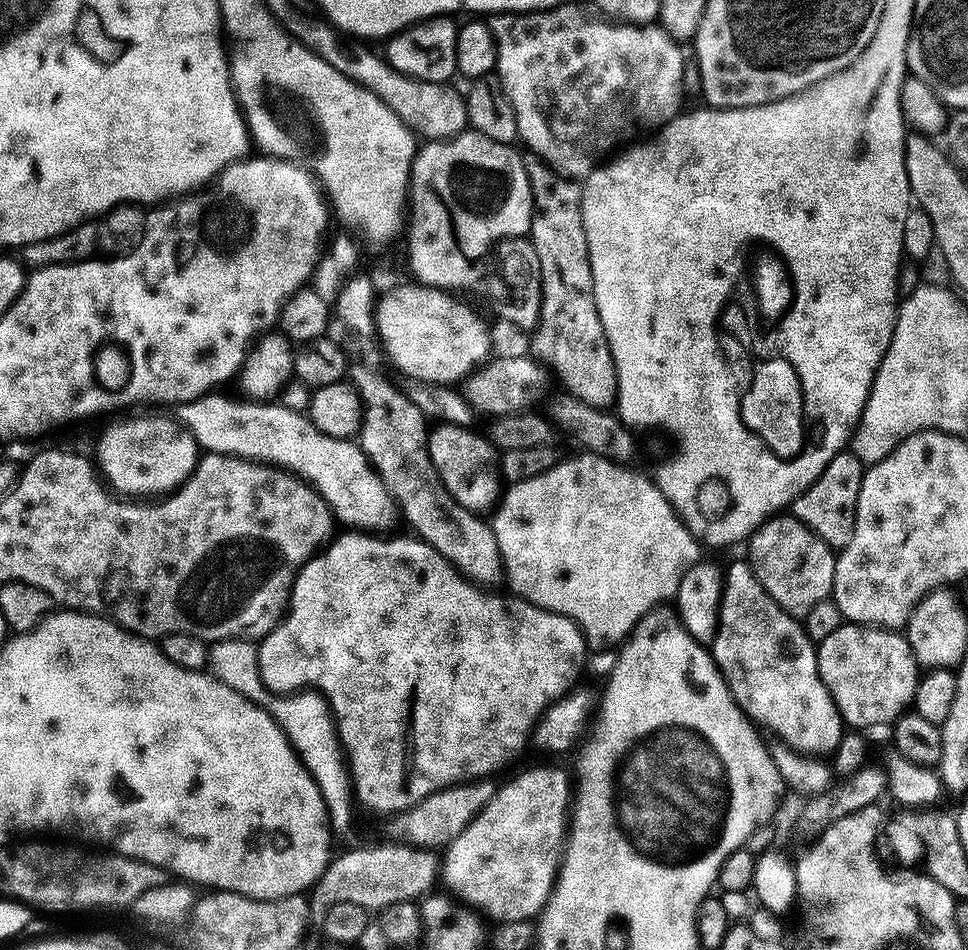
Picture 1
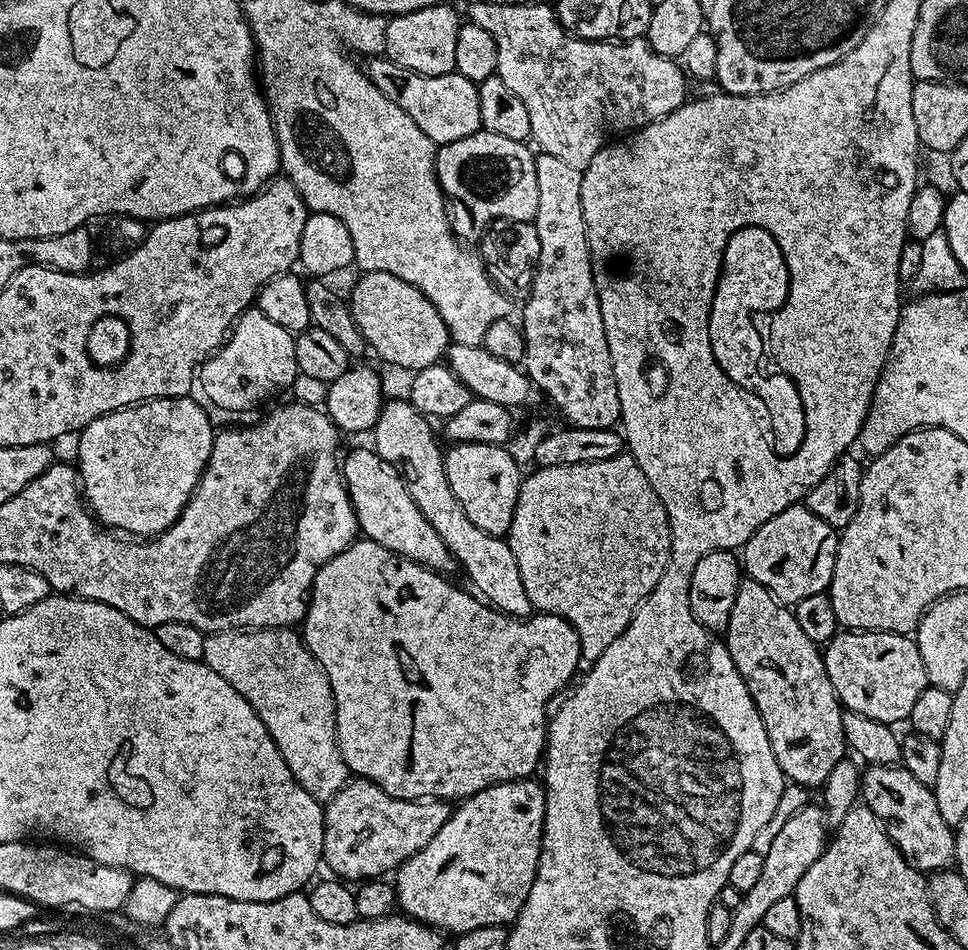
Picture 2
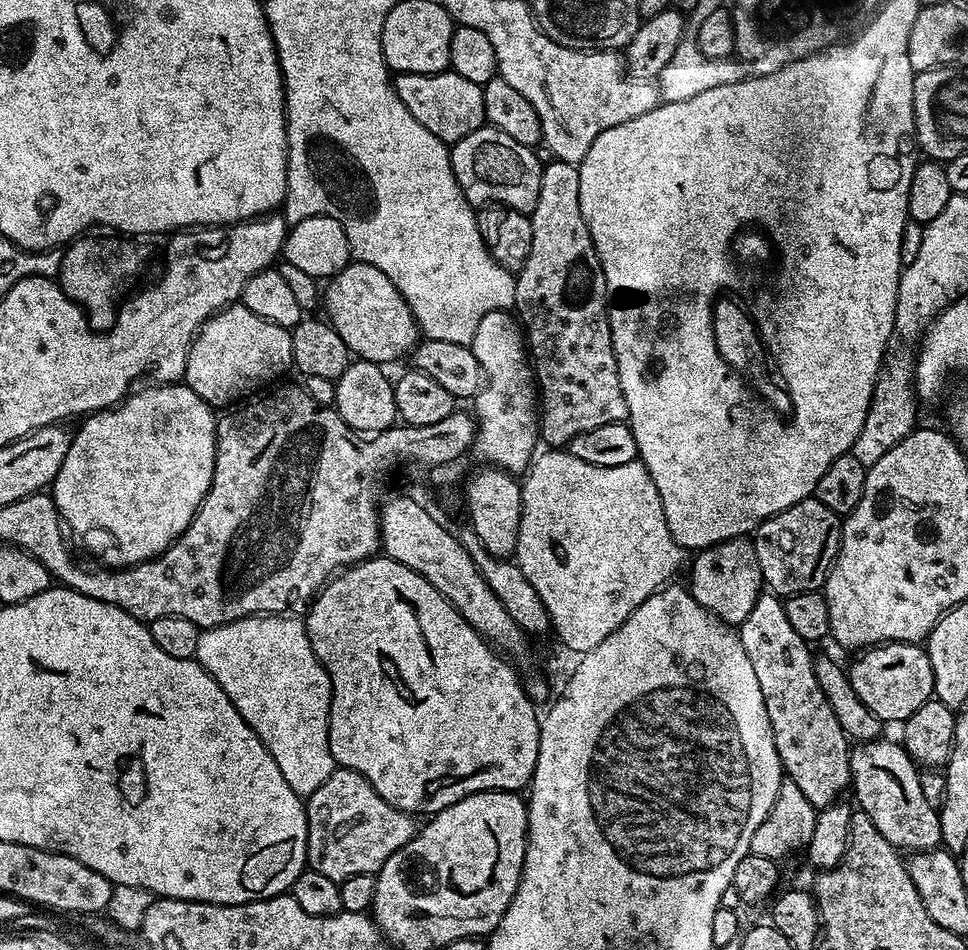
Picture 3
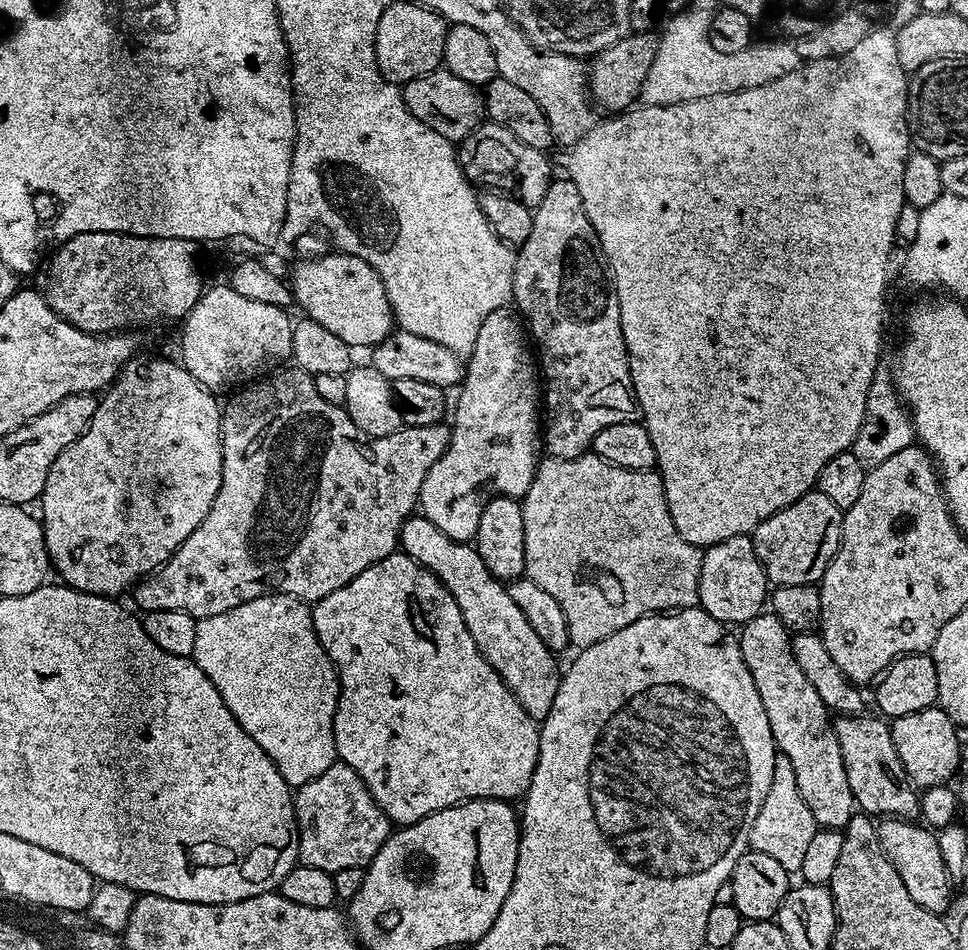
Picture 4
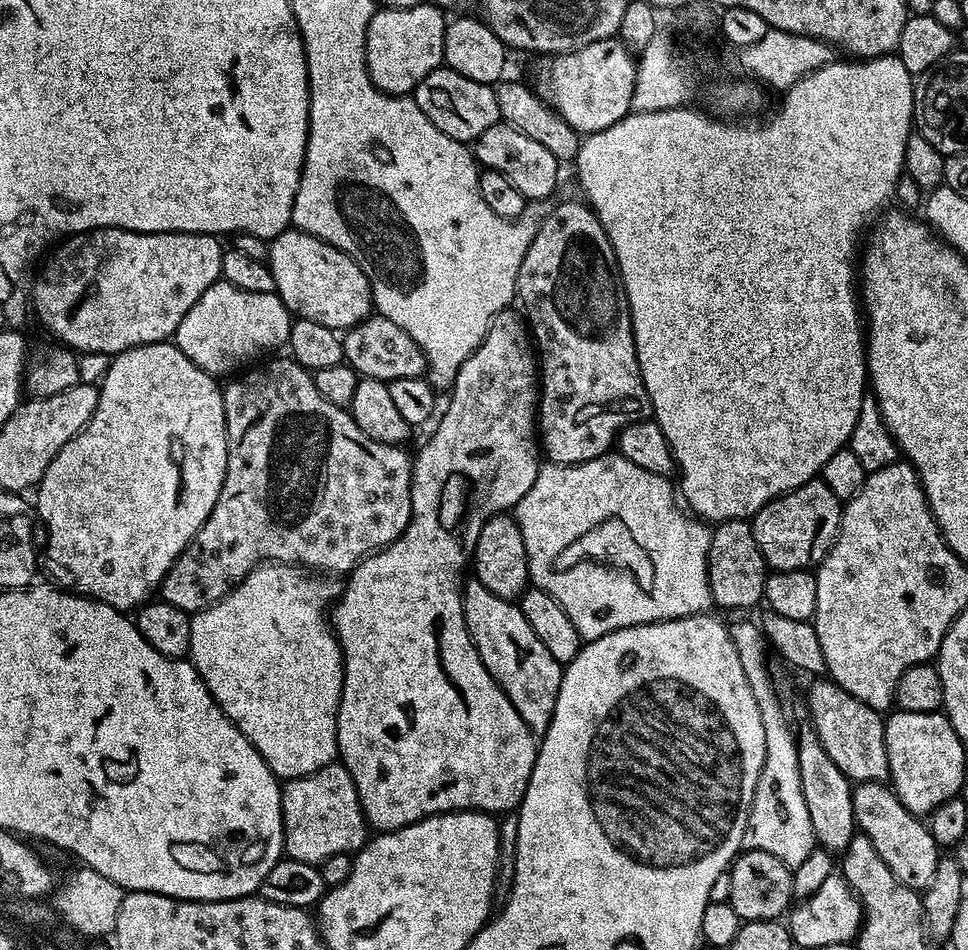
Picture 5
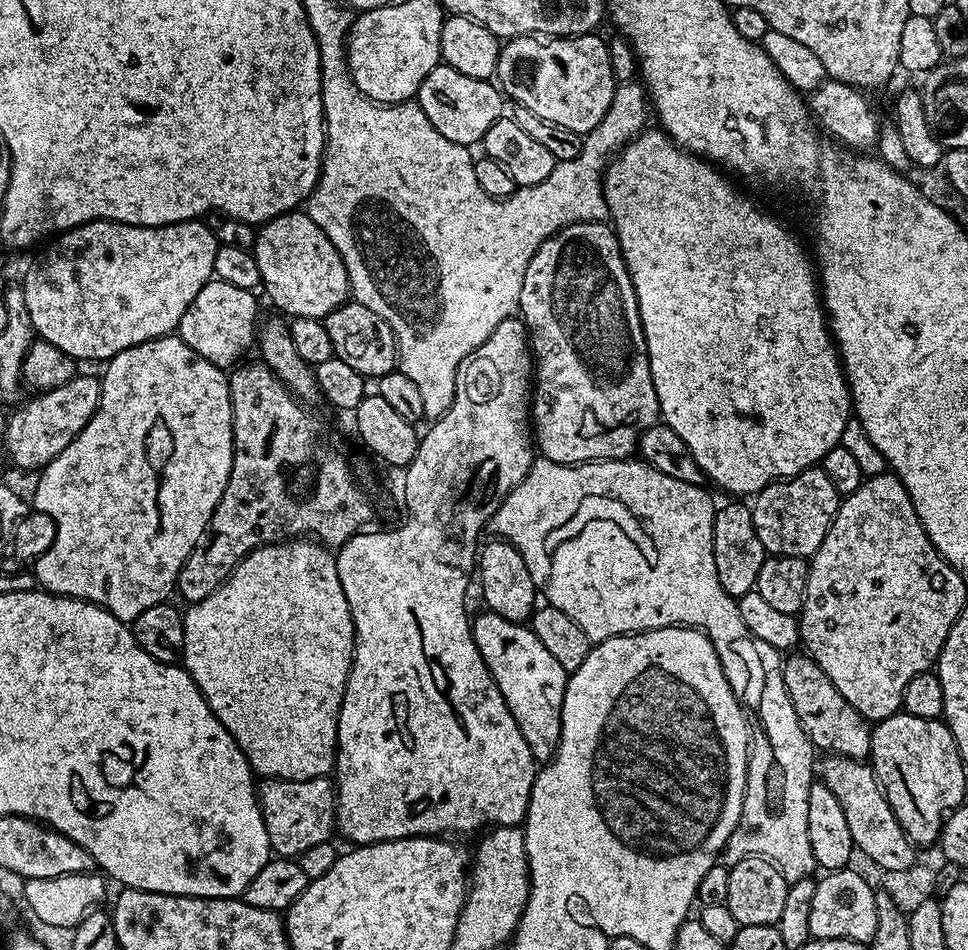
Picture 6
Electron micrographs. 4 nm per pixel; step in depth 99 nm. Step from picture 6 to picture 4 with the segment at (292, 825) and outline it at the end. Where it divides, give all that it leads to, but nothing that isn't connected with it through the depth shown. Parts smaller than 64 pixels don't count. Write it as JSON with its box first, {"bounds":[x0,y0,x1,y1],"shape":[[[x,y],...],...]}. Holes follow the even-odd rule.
{"bounds":[295,762,390,872],"shape":[[[337,762],[330,770],[295,789],[296,829],[300,835],[299,863],[323,872],[351,867],[367,869],[374,854],[382,850],[390,835],[388,815],[366,790],[362,778],[350,766]]]}

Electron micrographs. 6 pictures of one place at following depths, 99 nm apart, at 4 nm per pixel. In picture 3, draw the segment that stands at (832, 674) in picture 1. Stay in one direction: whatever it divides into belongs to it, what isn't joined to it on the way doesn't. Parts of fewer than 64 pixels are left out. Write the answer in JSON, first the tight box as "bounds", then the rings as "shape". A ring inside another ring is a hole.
{"bounds":[846,644,934,722],"shape":[[[877,644],[865,648],[846,671],[854,694],[866,702],[866,706],[881,722],[903,722],[934,696],[934,670],[930,666],[927,651],[920,644]]]}

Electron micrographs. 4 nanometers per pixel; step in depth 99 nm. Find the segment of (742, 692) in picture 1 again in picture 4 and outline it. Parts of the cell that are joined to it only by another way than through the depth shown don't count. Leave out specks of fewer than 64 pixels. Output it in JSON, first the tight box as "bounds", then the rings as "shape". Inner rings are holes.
{"bounds":[738,610,854,829],"shape":[[[765,610],[743,625],[741,632],[744,633],[739,633],[738,639],[742,658],[750,670],[750,678],[754,678],[758,698],[762,698],[762,710],[766,710],[766,718],[770,722],[779,755],[787,758],[790,766],[794,766],[794,778],[798,778],[798,790],[806,806],[810,806],[810,814],[814,814],[821,829],[847,828],[854,815],[854,801],[850,782],[846,782],[846,766],[842,762],[842,750],[838,746],[834,720],[822,698],[818,698],[818,690],[810,686],[810,681],[806,679],[806,674],[802,674],[798,662],[794,662],[792,636],[788,628],[782,626],[782,622],[777,616],[773,616],[771,611]]]}

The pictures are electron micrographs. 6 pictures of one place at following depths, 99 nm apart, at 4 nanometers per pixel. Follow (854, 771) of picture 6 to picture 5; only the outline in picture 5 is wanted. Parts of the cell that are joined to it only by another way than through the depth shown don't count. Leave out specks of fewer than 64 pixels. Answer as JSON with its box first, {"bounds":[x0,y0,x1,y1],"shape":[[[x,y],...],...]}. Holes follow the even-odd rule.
{"bounds":[852,782,942,888],"shape":[[[884,782],[856,784],[852,790],[852,801],[857,829],[874,842],[874,850],[878,850],[882,862],[890,866],[890,874],[894,874],[894,878],[898,878],[898,882],[907,888],[928,888],[942,855],[929,825],[913,812],[907,812],[895,792]]]}

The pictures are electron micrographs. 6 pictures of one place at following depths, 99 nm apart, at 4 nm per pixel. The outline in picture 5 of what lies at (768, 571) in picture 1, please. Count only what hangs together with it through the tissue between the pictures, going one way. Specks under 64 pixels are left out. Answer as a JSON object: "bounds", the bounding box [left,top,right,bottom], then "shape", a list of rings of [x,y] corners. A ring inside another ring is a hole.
{"bounds":[750,478,841,572],"shape":[[[819,478],[762,506],[762,510],[751,517],[750,523],[754,542],[758,542],[758,550],[762,550],[765,565],[777,572],[815,569],[832,548],[836,531],[840,529],[841,511],[840,499],[830,494],[830,486],[826,486]]]}

